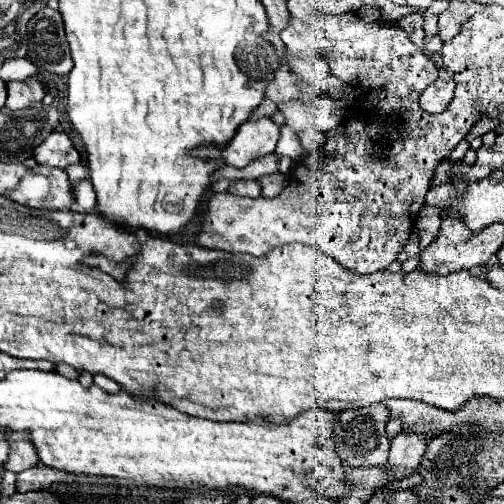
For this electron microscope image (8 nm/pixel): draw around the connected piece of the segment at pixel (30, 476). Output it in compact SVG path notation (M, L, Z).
M37 465L37 467L17 475L17 491L21 491L21 493L37 491L37 489L49 487L51 483L65 481L65 479L67 479L67 473L57 471L57 469L45 469L45 465Z

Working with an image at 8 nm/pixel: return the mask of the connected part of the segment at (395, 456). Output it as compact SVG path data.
M399 433L395 439L391 439L387 465L395 469L393 479L403 479L421 465L421 457L427 449L427 443L427 437L417 437L415 433Z

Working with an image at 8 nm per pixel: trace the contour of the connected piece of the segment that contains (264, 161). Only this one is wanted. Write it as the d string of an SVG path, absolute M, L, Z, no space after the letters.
M271 153L249 163L243 169L233 169L227 165L227 169L219 169L217 179L221 179L221 177L225 177L225 179L257 179L276 172L278 172L278 158L275 153Z

